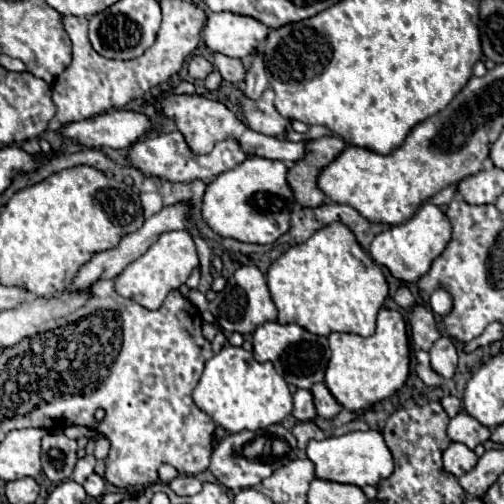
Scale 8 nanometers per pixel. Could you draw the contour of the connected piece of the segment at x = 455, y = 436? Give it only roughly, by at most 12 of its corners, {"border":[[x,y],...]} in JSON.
{"border":[[461,411],[449,421],[451,441],[475,449],[491,433]]}

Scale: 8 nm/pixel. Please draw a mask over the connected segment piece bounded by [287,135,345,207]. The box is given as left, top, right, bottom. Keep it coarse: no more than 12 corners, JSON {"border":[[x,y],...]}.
{"border":[[341,137],[305,143],[287,183],[301,207],[317,207],[317,175],[345,149]]}

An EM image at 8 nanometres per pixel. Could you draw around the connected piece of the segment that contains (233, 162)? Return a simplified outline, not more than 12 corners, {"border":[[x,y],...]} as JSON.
{"border":[[179,131],[129,147],[127,165],[171,183],[209,181],[247,159],[233,139],[195,155]]}

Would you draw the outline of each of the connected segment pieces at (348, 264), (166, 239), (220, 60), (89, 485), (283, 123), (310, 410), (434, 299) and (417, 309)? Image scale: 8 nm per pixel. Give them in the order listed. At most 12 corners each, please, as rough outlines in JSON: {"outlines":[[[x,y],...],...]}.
{"outlines":[[[343,223],[267,271],[279,323],[369,337],[389,287]],[[169,231],[117,277],[115,291],[159,309],[199,265],[187,231]],[[215,53],[213,67],[223,79],[239,83],[245,79],[241,59]],[[91,473],[83,489],[89,497],[99,499],[105,493],[101,475]],[[273,89],[259,99],[241,95],[249,129],[271,137],[285,135],[289,121],[273,105]],[[309,389],[293,395],[293,415],[299,421],[315,419],[313,395]],[[437,289],[429,307],[449,309],[453,305],[451,295],[443,289]],[[425,305],[411,309],[413,341],[429,351],[441,337],[433,311]]]}

